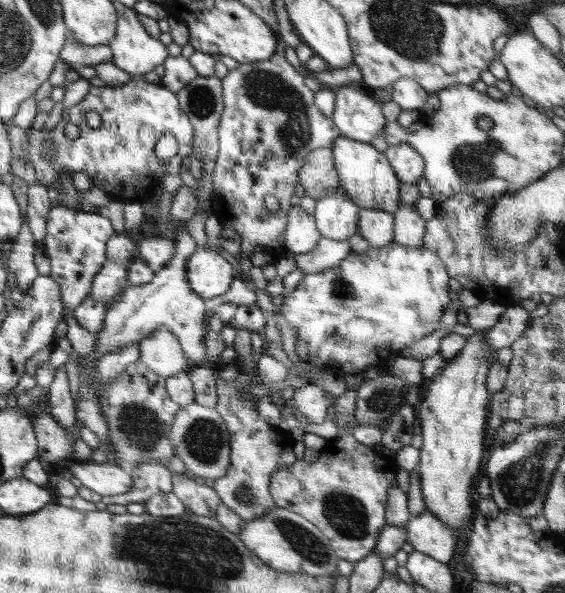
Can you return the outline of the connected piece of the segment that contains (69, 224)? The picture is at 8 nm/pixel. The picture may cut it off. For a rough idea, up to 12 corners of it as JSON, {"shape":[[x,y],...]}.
{"shape":[[49,210],[43,249],[67,310],[90,296],[116,234],[99,213]]}

